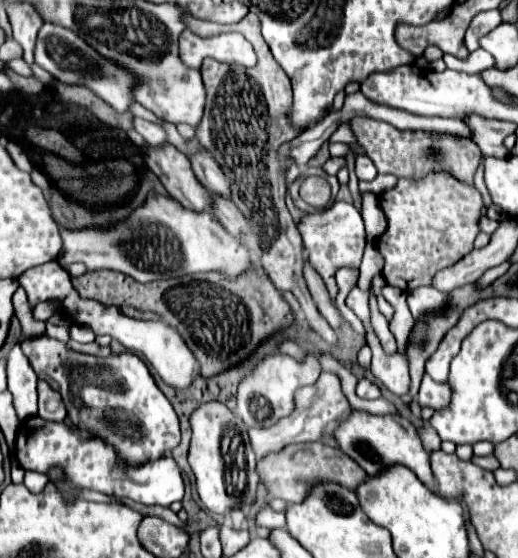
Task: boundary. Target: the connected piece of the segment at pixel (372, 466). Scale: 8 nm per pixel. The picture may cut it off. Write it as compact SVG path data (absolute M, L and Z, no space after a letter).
M355 409L333 429L333 439L343 453L347 453L359 467L367 471L367 475L377 475L387 465L399 463L409 467L429 489L435 489L435 479L429 467L429 453L423 449L415 427L401 415L373 415Z

